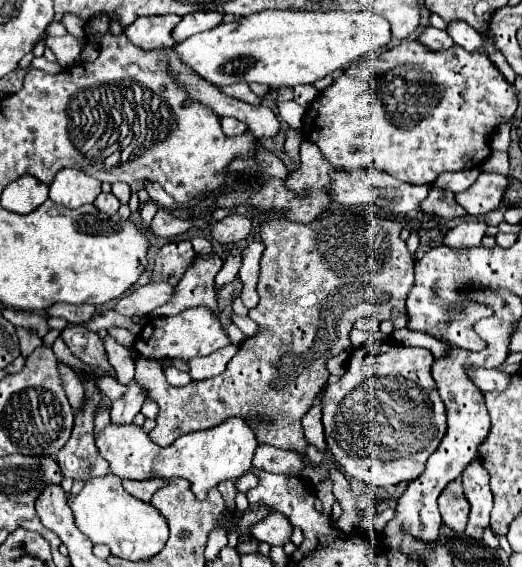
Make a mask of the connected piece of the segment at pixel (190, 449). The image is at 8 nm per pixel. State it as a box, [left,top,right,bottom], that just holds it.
[96,417,258,499]

